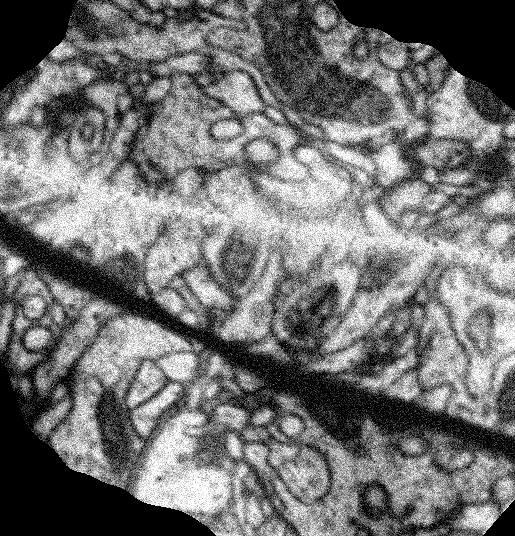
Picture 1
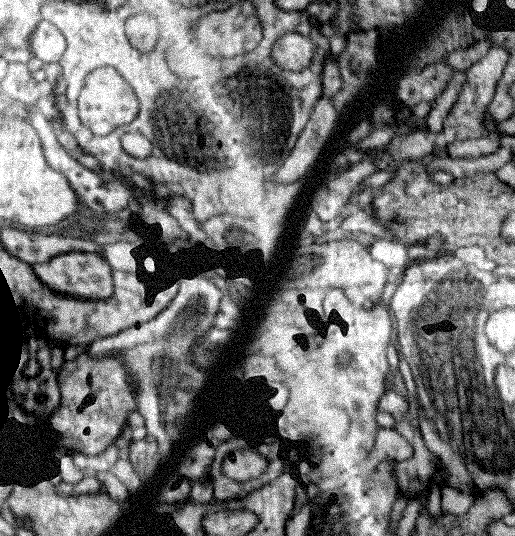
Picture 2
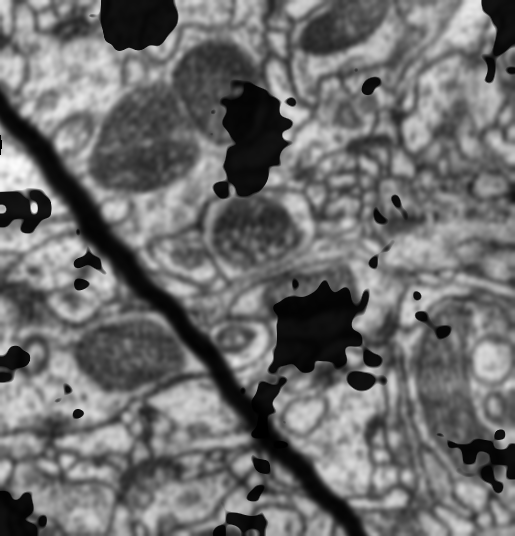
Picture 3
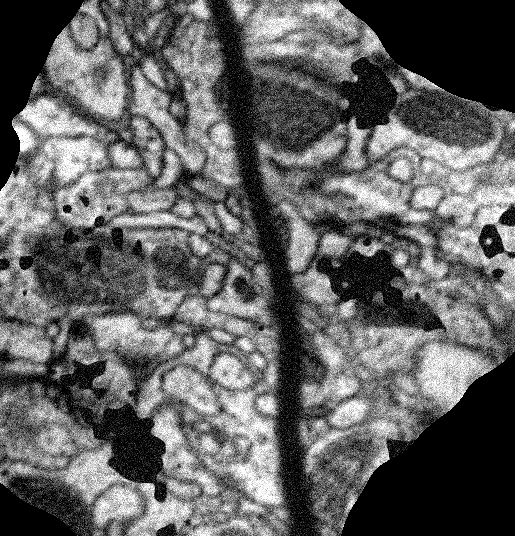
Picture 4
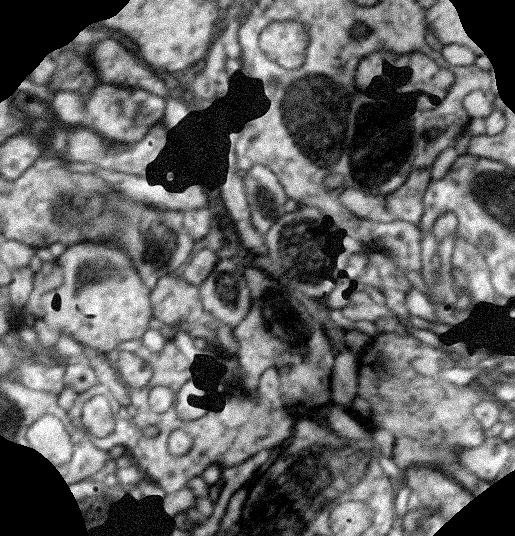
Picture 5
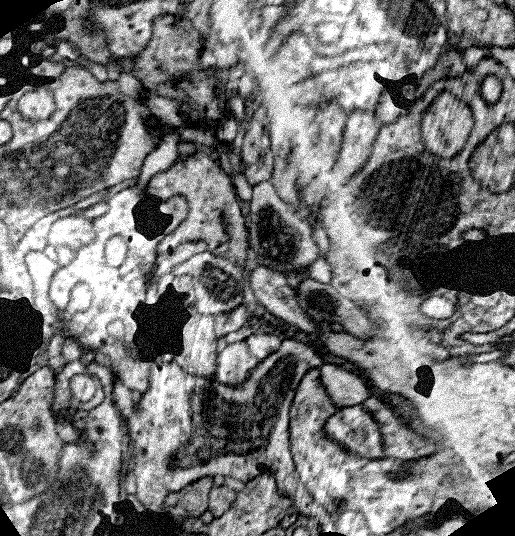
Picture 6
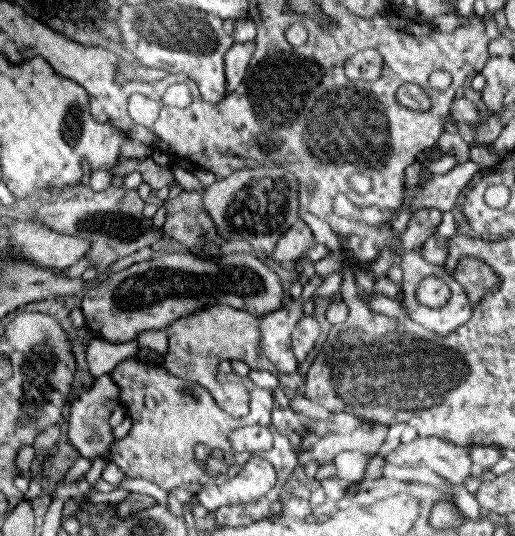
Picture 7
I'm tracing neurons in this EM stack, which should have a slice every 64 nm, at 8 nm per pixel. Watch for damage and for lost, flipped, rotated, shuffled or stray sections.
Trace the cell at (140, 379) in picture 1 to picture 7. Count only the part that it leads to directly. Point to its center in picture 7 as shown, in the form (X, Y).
(476, 277)

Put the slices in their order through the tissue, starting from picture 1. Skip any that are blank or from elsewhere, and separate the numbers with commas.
1, 6, 2, 5, 3, 4, 7

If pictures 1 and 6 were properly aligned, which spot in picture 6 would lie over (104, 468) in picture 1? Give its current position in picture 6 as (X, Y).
(439, 485)

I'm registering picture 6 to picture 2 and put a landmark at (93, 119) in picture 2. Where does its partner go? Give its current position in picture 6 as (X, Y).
(475, 325)

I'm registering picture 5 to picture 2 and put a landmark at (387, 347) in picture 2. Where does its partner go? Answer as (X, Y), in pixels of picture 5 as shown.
(265, 447)

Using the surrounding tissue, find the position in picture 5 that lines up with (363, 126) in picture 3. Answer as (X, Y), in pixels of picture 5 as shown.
(438, 285)

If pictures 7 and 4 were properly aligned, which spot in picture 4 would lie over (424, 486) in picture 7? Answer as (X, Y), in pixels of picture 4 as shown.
(8, 378)

